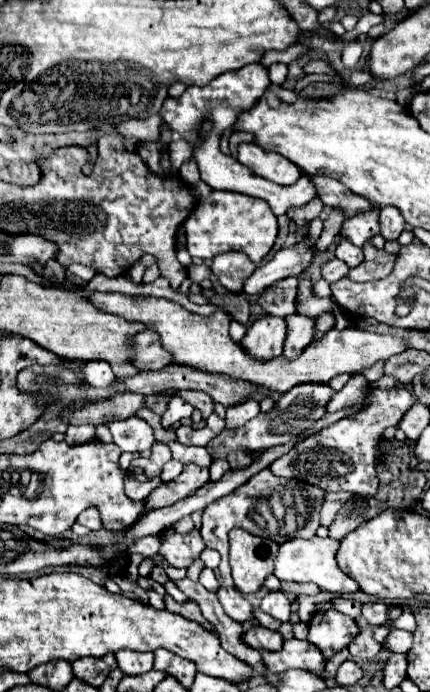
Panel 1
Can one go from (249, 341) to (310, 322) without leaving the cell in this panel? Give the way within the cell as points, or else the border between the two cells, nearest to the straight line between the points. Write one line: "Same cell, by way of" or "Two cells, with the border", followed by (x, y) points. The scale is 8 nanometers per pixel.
Two cells, with the border (283, 354), (284, 343), (286, 342), (286, 335), (288, 332), (288, 326), (285, 318)

